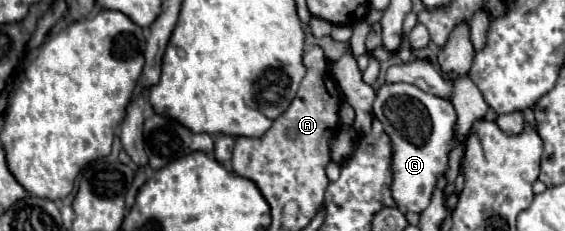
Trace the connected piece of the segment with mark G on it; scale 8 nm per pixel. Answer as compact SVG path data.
M382 83L376 99L374 99L374 115L382 121L384 131L390 135L392 145L394 145L394 155L392 155L392 173L394 173L394 183L392 183L392 195L398 203L398 209L402 213L422 213L430 205L430 197L436 185L436 177L448 169L448 153L452 149L452 137L454 137L454 125L456 125L456 111L450 101L434 97L418 89L416 85L408 83Z

